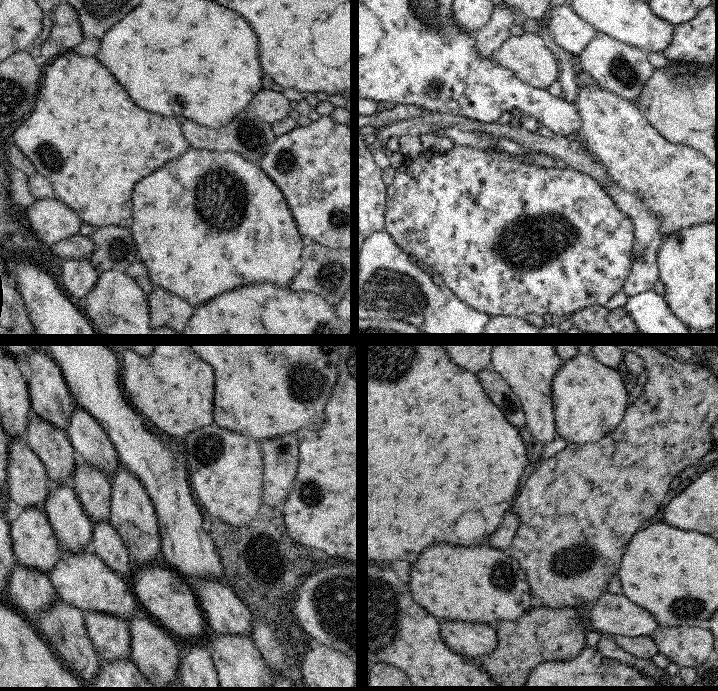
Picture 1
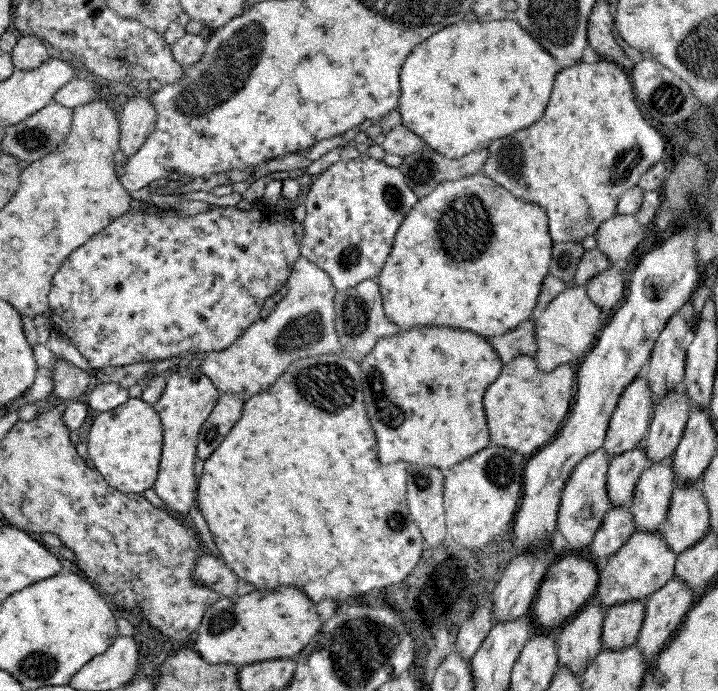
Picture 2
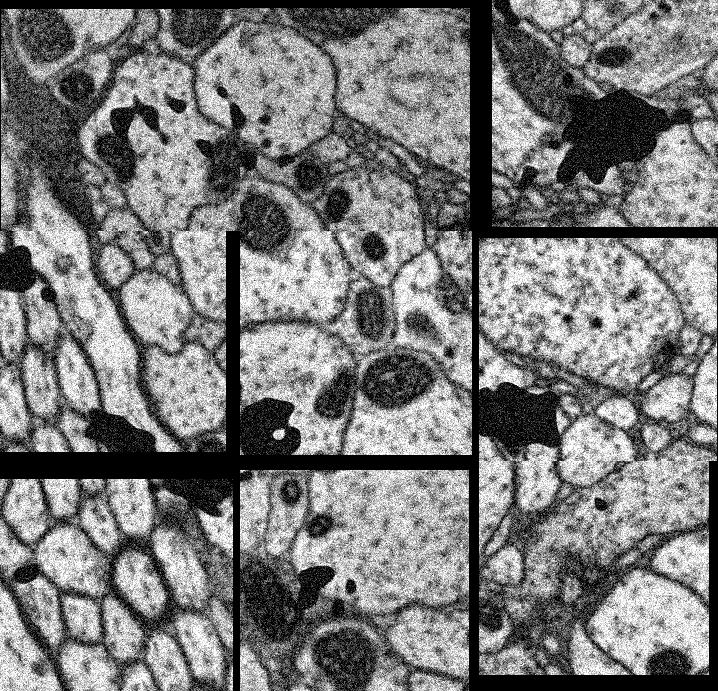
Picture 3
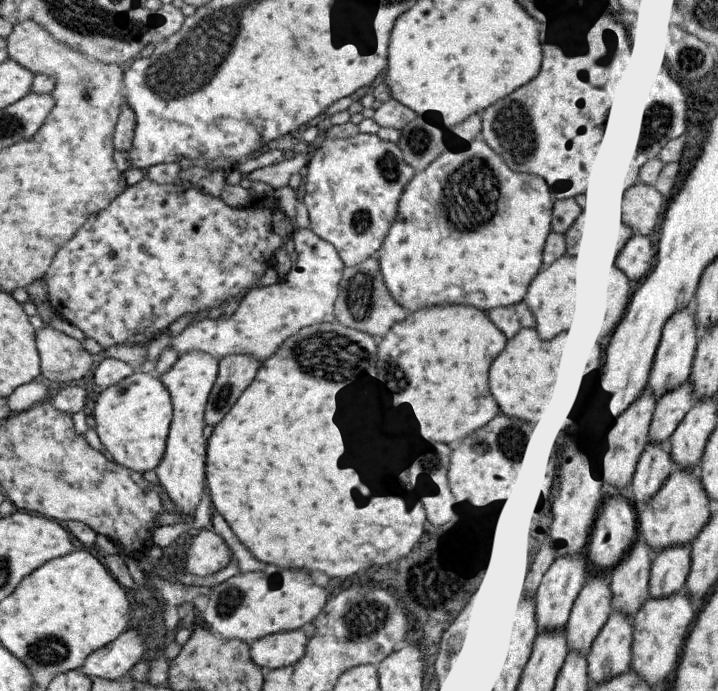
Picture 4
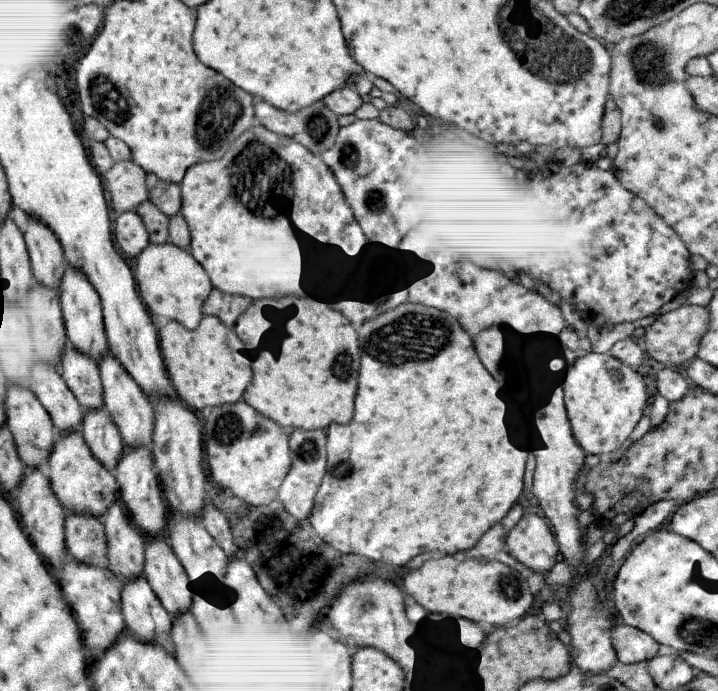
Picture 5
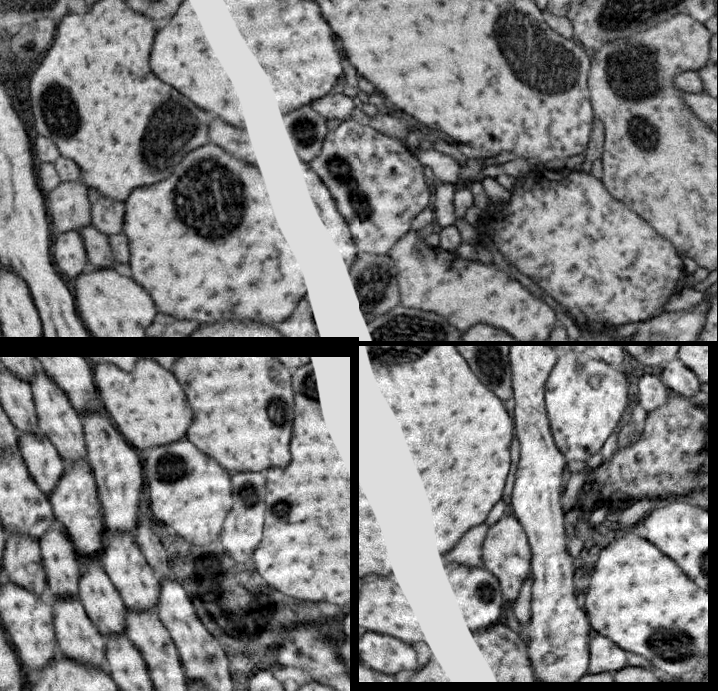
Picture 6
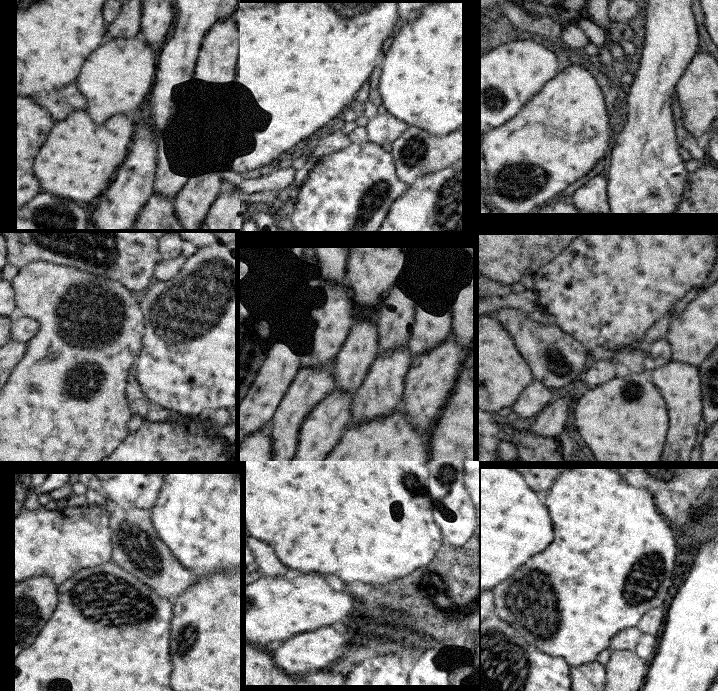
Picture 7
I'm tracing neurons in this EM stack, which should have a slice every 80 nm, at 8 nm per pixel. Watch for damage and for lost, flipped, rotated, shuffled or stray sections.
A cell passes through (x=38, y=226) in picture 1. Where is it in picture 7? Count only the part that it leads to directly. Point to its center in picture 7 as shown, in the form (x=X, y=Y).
(x=624, y=670)

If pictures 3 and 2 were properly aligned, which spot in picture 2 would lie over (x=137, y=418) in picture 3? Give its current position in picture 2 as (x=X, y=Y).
(x=575, y=439)

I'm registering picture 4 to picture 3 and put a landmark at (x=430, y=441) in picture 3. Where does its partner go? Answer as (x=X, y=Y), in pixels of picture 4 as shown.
(x=293, y=416)

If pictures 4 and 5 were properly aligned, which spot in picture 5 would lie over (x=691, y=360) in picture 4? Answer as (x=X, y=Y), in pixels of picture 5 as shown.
(x=70, y=339)

